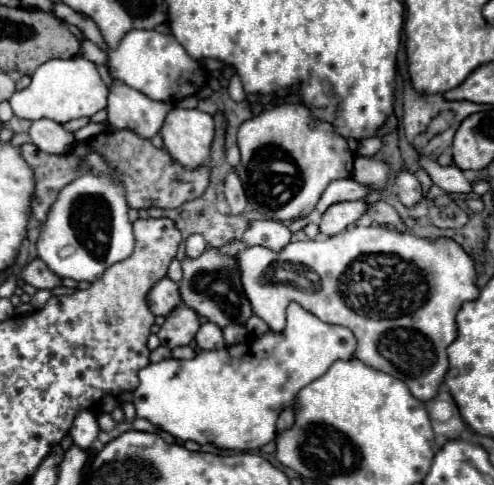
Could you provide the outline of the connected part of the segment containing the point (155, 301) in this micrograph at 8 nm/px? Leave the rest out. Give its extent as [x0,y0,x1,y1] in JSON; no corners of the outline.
[148,278,182,316]

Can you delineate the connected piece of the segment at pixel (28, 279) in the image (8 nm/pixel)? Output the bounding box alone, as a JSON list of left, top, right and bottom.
[20,258,60,290]

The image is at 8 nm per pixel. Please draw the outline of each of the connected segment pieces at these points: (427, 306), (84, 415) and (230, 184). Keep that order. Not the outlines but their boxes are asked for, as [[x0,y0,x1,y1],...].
[[234,226,478,402],[70,412,100,450],[224,170,246,214]]

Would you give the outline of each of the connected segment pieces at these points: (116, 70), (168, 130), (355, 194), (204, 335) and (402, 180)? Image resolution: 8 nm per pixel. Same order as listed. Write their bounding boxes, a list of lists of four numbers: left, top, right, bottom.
[[52,4,206,102],[160,108,212,168],[316,178,368,216],[194,322,224,350],[396,170,422,208]]

